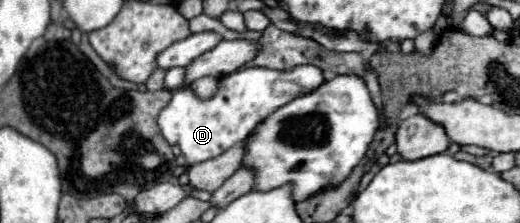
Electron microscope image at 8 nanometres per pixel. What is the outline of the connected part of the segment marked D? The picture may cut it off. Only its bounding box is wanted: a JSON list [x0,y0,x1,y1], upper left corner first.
[159,65,325,165]

